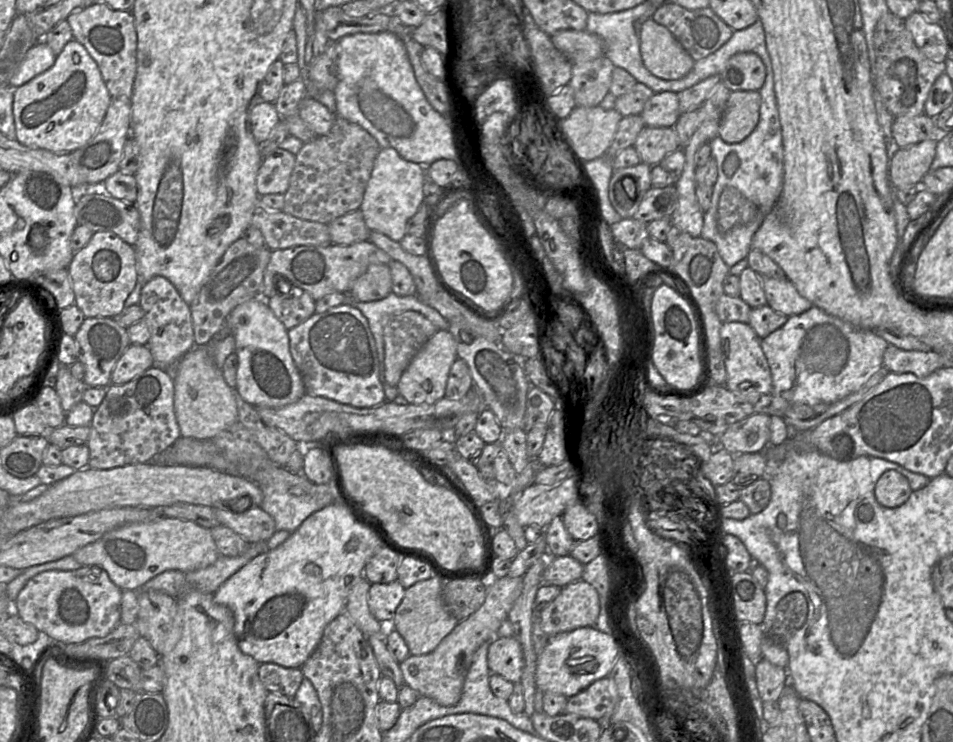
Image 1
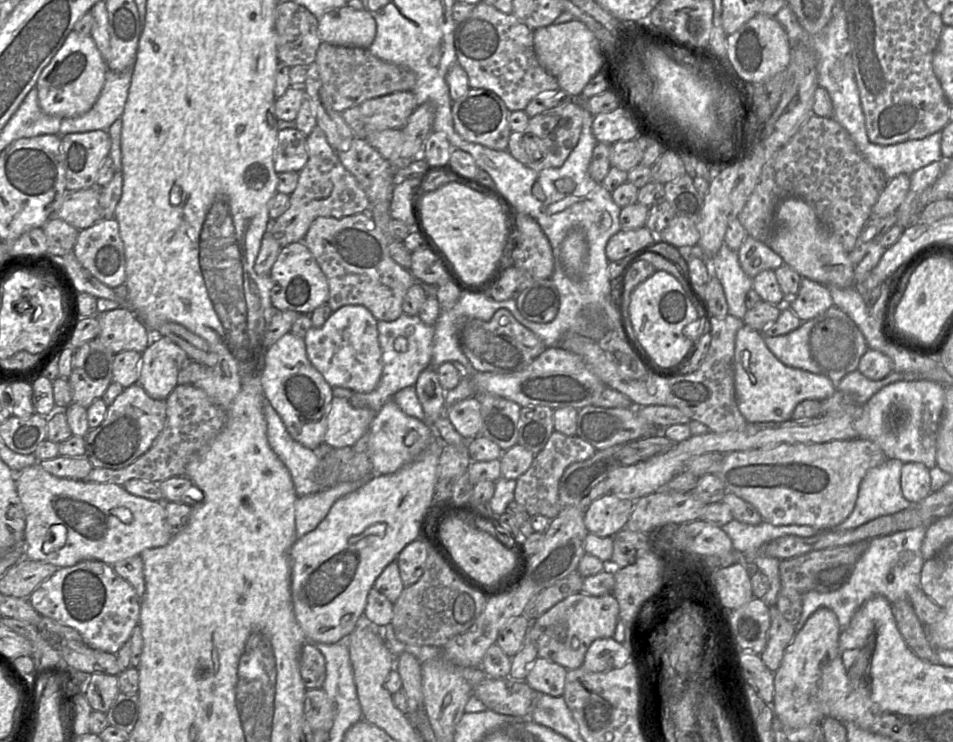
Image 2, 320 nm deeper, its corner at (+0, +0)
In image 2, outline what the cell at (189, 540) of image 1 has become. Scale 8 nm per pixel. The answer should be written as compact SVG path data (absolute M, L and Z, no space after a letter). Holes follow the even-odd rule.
M39 463L15 473L15 481L26 514L24 558L51 563L57 568L74 566L83 560L99 560L112 566L140 555L145 549L165 546L173 537L166 524L163 501L133 495L120 485L56 477Z

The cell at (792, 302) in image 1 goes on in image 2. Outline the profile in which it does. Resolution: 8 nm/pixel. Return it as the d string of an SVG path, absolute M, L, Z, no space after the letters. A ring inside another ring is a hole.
M802 277L798 293L786 300L784 306L788 306L804 322L820 315L833 305L827 286Z

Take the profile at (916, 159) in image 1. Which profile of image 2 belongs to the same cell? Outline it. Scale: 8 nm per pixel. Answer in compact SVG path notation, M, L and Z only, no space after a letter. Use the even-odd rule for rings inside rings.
M899 174L888 181L873 205L870 217L885 217L894 213L904 201L909 187L908 174Z

